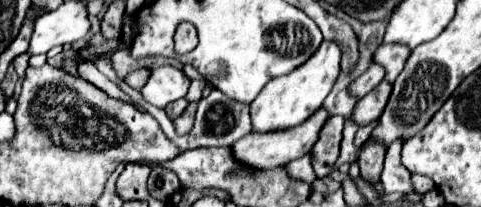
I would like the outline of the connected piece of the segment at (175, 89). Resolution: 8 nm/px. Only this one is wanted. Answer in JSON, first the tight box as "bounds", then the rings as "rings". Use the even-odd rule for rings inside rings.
{"bounds":[141,66,191,108],"rings":[[[163,66],[151,72],[141,94],[149,104],[165,108],[169,102],[183,98],[189,90],[189,84],[191,84],[189,78],[181,70],[173,66]]]}

